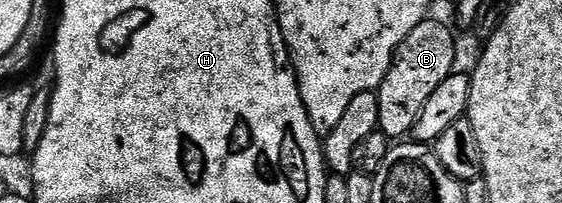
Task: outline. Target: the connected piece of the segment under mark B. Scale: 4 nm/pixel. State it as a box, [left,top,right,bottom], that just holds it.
[376,19,456,139]

